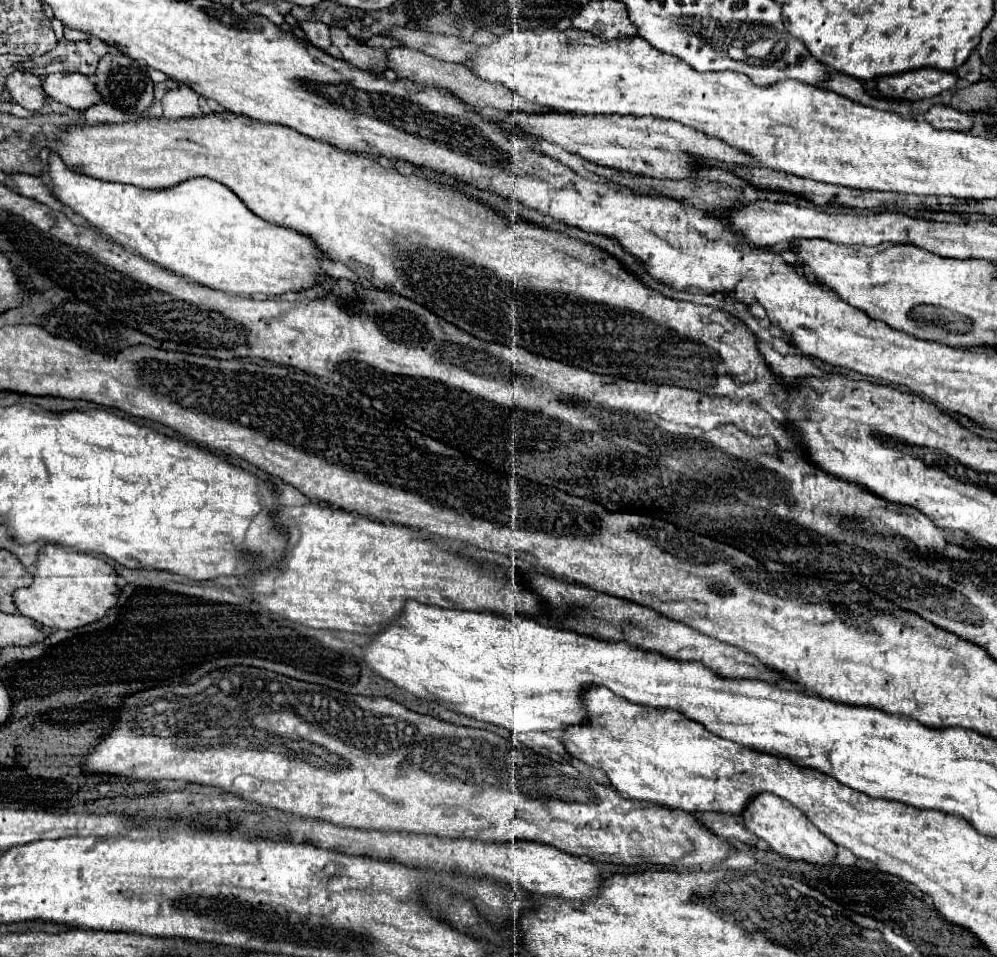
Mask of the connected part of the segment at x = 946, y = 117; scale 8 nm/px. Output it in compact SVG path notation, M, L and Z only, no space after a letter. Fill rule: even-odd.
M933 105L925 113L925 121L931 123L935 129L951 129L951 131L969 131L973 121L969 115L963 115L947 105Z

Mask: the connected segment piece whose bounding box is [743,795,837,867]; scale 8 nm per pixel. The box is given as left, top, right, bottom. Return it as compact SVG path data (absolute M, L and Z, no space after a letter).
M759 795L759 799L753 799L747 813L743 813L743 821L747 823L749 831L765 839L773 851L787 855L789 859L799 859L823 867L831 865L837 857L837 845L825 837L797 807L775 795Z

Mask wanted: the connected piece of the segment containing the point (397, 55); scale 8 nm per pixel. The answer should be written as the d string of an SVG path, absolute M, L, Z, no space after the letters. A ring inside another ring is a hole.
M395 47L395 49L389 49L389 61L387 65L395 71L397 77L401 79L411 79L419 85L435 85L435 87L441 87L441 89L447 89L451 91L453 95L457 95L459 99L463 99L465 103L469 105L475 105L475 107L491 107L491 109L501 109L501 111L553 111L549 107L543 107L543 105L535 105L519 95L515 95L511 89L499 85L499 83L489 83L481 77L477 77L471 69L467 69L465 65L457 65L457 63L447 63L447 61L439 61L439 59L433 59L429 55L423 55L419 51L413 51L413 49L407 49L407 47Z

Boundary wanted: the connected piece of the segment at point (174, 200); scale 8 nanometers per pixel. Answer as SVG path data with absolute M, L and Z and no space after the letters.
M53 151L47 157L45 177L51 179L53 195L91 227L141 257L209 289L245 297L257 293L271 297L307 291L325 275L319 265L323 251L311 237L267 223L217 181L197 177L173 189L149 191L73 173Z

